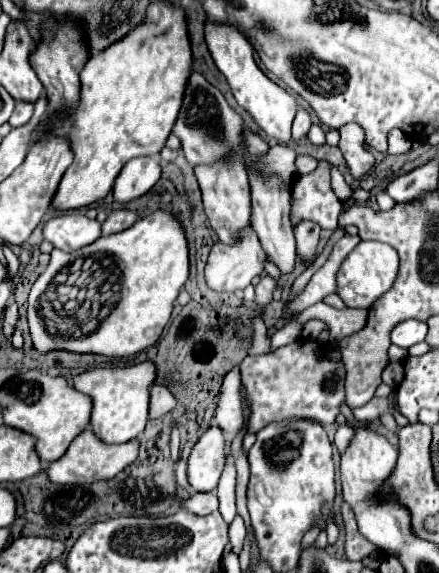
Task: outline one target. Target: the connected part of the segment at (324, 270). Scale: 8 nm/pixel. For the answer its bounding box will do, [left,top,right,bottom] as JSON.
[288,234,360,313]

